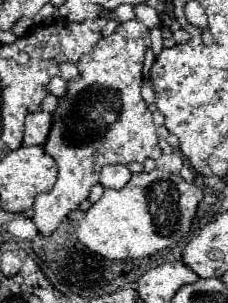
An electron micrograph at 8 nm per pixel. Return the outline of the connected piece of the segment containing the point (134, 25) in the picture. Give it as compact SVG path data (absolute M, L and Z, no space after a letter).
M125 21L119 25L119 29L113 35L99 39L93 51L79 59L77 63L79 77L71 79L67 83L65 95L59 97L59 107L51 115L51 131L47 133L47 143L43 143L43 149L47 151L47 155L51 155L57 161L59 173L53 189L47 193L39 193L33 203L33 221L41 235L51 235L55 227L83 199L87 199L89 189L99 181L99 171L105 165L113 165L113 163L129 165L131 161L143 163L145 159L161 157L155 125L151 121L151 111L147 109L147 103L141 97L141 81L143 81L141 69L143 69L145 49L149 45L151 45L149 29L139 21Z

